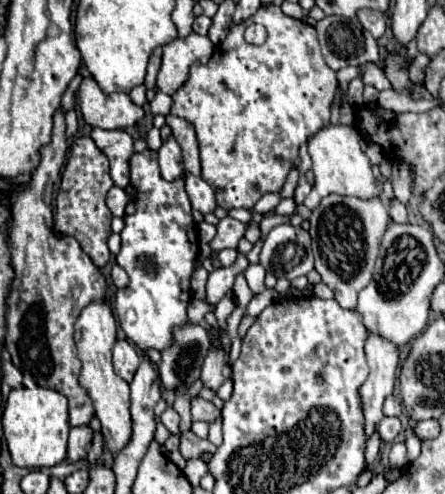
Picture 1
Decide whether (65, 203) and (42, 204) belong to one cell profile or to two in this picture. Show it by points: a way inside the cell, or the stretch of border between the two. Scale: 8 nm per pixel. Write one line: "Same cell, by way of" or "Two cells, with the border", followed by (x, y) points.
Two cells, with the border (54, 199), (54, 229), (59, 234), (74, 237), (80, 243), (84, 253), (100, 268)

